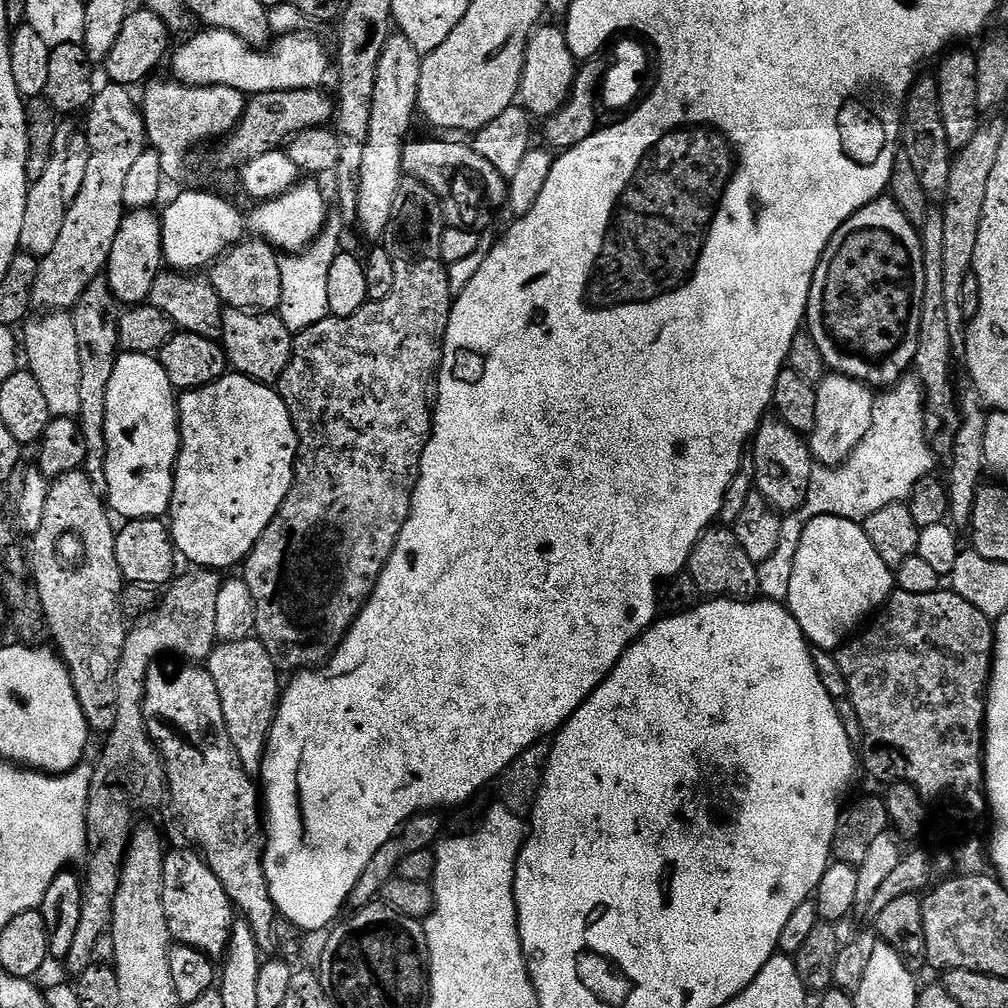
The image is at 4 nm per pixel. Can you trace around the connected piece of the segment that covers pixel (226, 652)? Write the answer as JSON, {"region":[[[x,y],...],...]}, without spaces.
{"region":[[[258,638],[238,642],[226,640],[213,648],[206,667],[214,678],[214,686],[218,686],[218,698],[222,698],[222,718],[226,718],[230,742],[234,742],[234,750],[238,750],[244,769],[250,774],[259,773],[282,695],[281,673],[274,658],[270,658],[266,646]]]}

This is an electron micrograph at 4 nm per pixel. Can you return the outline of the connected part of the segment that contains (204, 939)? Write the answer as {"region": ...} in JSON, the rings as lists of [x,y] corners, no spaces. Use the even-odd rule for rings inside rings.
{"region":[[[179,846],[167,853],[162,866],[162,906],[166,910],[166,922],[173,941],[185,944],[202,954],[213,958],[220,958],[227,953],[230,929],[234,923],[234,909],[226,890],[222,890],[222,882],[206,866],[206,862],[200,857],[199,852],[187,847]]]}

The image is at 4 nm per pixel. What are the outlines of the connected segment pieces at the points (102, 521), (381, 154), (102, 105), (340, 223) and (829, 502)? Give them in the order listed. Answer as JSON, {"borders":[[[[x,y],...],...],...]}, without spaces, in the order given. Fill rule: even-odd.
{"borders":[[[[71,472],[49,483],[42,526],[30,536],[32,579],[40,595],[47,631],[56,639],[55,651],[68,668],[89,729],[101,734],[111,732],[116,726],[116,671],[130,631],[120,609],[120,595],[126,581],[118,566],[117,529],[112,528],[111,519],[105,497],[90,482],[87,472]],[[64,528],[76,528],[82,547],[88,548],[88,564],[84,564],[84,572],[76,572],[76,577],[60,568],[52,554],[52,540]]],[[[401,34],[388,37],[382,50],[382,58],[378,58],[378,78],[374,78],[374,106],[370,110],[370,132],[366,138],[366,151],[362,157],[362,174],[360,175],[360,194],[358,196],[358,225],[370,239],[379,241],[388,231],[390,210],[394,210],[394,198],[398,194],[398,186],[404,176],[402,170],[402,150],[409,139],[408,131],[412,128],[412,115],[418,112],[418,78],[420,77],[420,61],[422,55],[414,48],[408,38]]],[[[105,83],[105,88],[95,93],[86,109],[90,142],[90,162],[86,165],[86,178],[78,198],[68,205],[66,222],[58,242],[50,254],[39,257],[38,279],[34,282],[32,303],[37,309],[48,312],[68,312],[75,308],[94,281],[101,279],[108,267],[110,246],[126,211],[122,202],[122,189],[126,177],[137,158],[146,151],[144,114],[141,105],[123,84]]],[[[329,215],[319,236],[308,248],[303,252],[280,256],[282,302],[278,309],[278,315],[280,321],[294,334],[329,319],[326,281],[330,275],[330,262],[334,262],[334,258],[342,251],[340,235],[343,234],[344,227],[346,227],[345,221],[339,215]]],[[[908,374],[895,386],[876,396],[870,430],[866,430],[866,438],[858,442],[844,463],[835,468],[820,466],[813,471],[802,506],[781,519],[782,538],[778,538],[778,550],[758,565],[759,595],[765,600],[787,601],[794,554],[804,525],[819,516],[841,516],[862,522],[870,518],[870,514],[882,510],[882,506],[905,503],[914,486],[918,486],[922,478],[933,475],[932,460],[934,453],[928,447],[928,438],[924,434],[924,389],[915,375]]]]}

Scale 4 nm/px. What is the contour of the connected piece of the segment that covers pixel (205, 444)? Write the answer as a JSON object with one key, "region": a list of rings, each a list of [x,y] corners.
{"region":[[[229,374],[218,382],[214,382],[205,388],[193,388],[185,391],[178,400],[178,415],[180,417],[180,454],[176,458],[176,477],[172,487],[172,507],[170,509],[170,531],[172,533],[173,545],[181,557],[189,560],[189,565],[199,566],[204,570],[225,570],[243,565],[247,560],[252,547],[262,538],[266,526],[278,514],[286,494],[292,489],[292,479],[296,477],[296,450],[298,441],[294,422],[290,418],[290,410],[286,402],[280,396],[275,387],[261,384],[258,380],[252,380],[248,376]]]}

